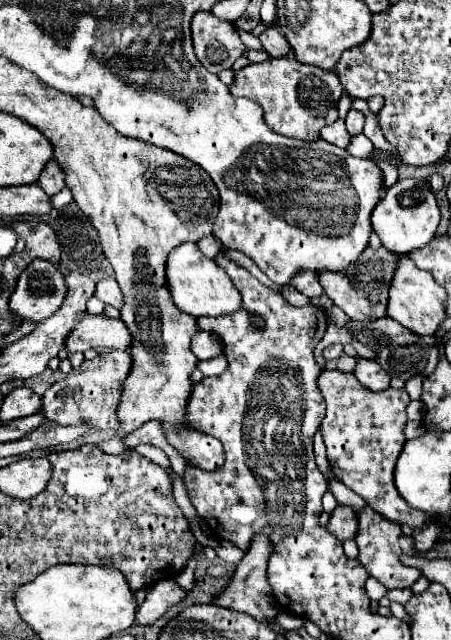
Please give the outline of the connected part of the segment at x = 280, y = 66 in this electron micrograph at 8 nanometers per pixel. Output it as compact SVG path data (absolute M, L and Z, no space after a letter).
M279 57L263 63L249 63L239 69L235 73L235 83L231 85L231 95L259 103L271 131L301 141L317 141L321 129L337 121L337 101L343 95L343 85L333 71L303 65L297 59Z

